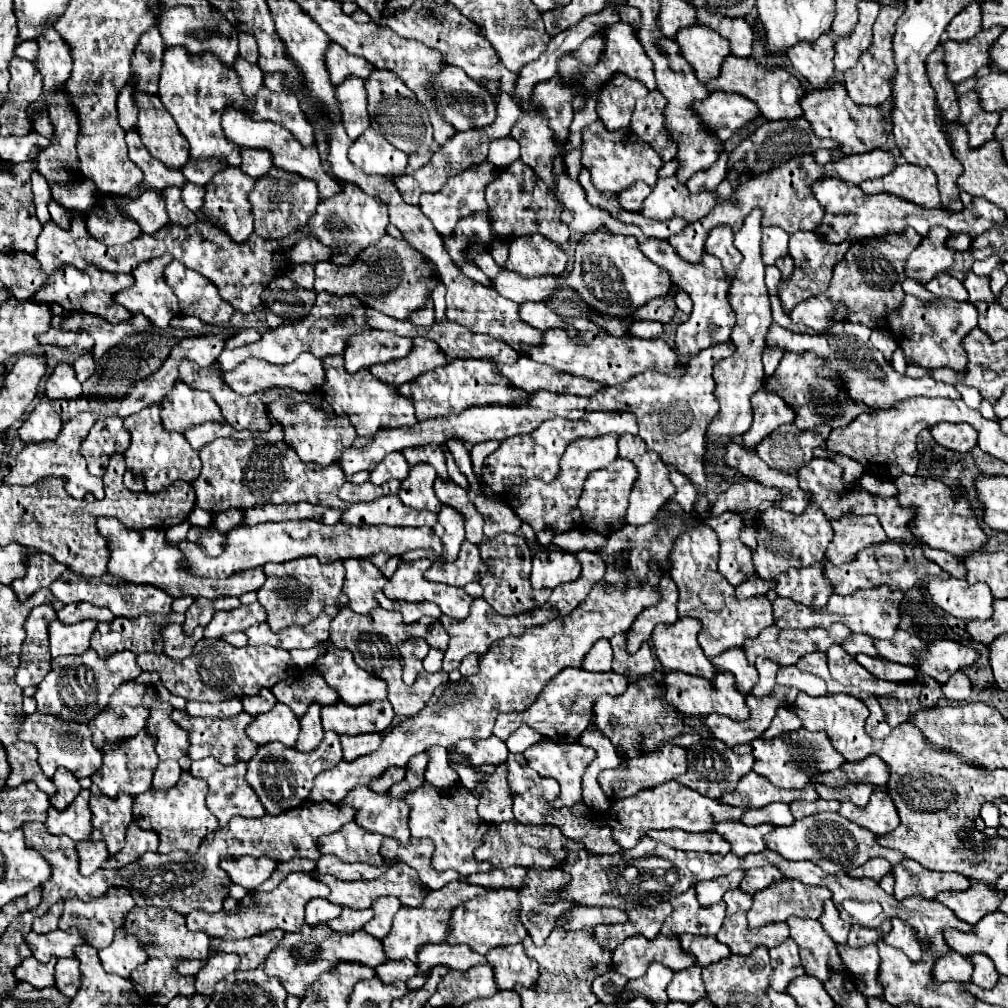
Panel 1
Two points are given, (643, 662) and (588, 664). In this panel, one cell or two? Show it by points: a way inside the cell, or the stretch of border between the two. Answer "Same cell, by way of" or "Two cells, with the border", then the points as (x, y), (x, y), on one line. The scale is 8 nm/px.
Two cells, with the border (609, 639), (610, 646), (613, 650), (613, 664), (611, 667), (611, 671)

